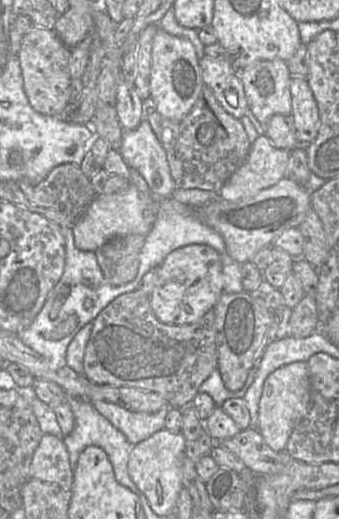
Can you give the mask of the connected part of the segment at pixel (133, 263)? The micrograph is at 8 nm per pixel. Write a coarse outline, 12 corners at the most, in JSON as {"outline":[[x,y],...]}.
{"outline":[[145,236],[109,240],[94,253],[112,285],[132,281]]}

